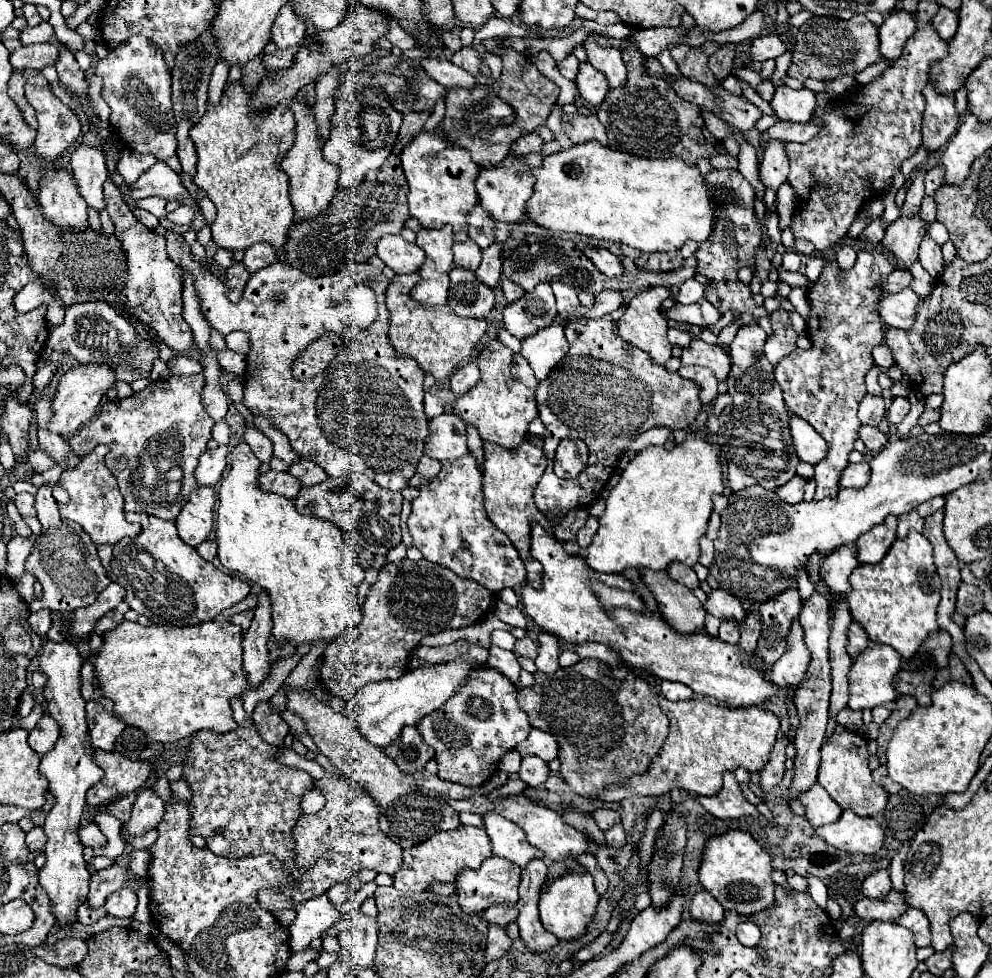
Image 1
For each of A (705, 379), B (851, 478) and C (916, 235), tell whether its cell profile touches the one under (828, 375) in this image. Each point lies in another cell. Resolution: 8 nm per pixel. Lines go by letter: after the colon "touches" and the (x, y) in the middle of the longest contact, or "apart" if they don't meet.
A: apart
B: touches (841, 474)
C: touches (886, 247)

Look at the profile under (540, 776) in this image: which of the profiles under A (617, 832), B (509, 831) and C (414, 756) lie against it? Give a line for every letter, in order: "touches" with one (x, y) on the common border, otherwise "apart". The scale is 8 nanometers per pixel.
A: apart
B: apart
C: apart

